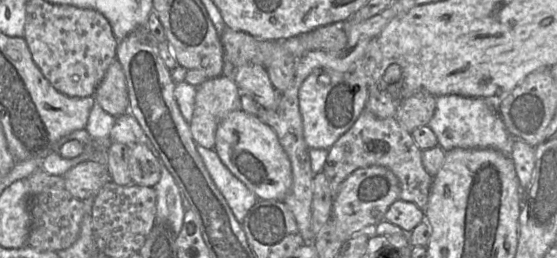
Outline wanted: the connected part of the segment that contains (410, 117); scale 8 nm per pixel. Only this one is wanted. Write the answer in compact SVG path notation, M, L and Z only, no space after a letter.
M419 92L402 99L395 114L398 123L409 133L420 126L428 125L436 108L436 97Z

